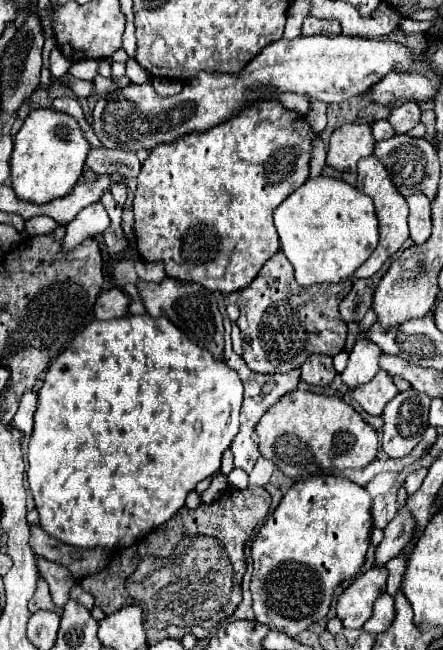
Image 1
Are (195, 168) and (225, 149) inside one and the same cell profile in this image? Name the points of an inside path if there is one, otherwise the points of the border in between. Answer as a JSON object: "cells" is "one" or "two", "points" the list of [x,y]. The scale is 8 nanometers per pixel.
{"cells":"one","points":[[213,161]]}

